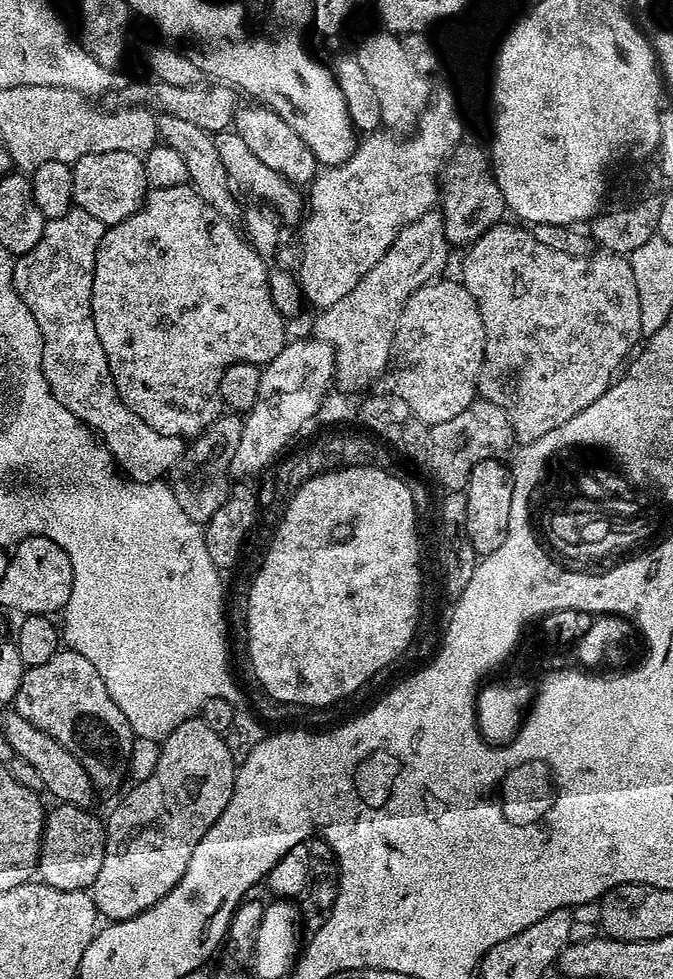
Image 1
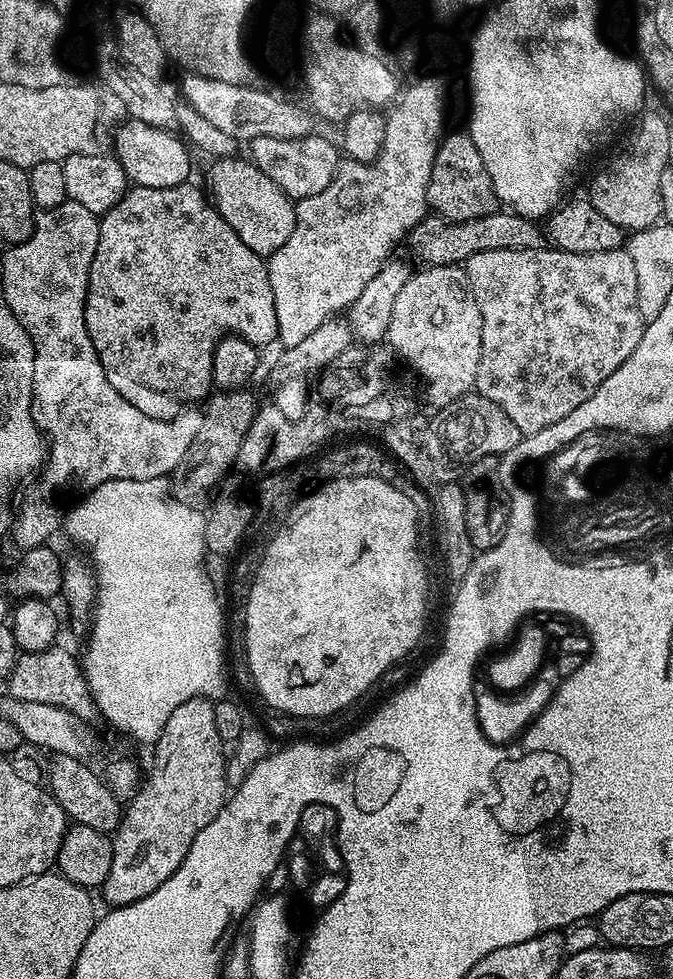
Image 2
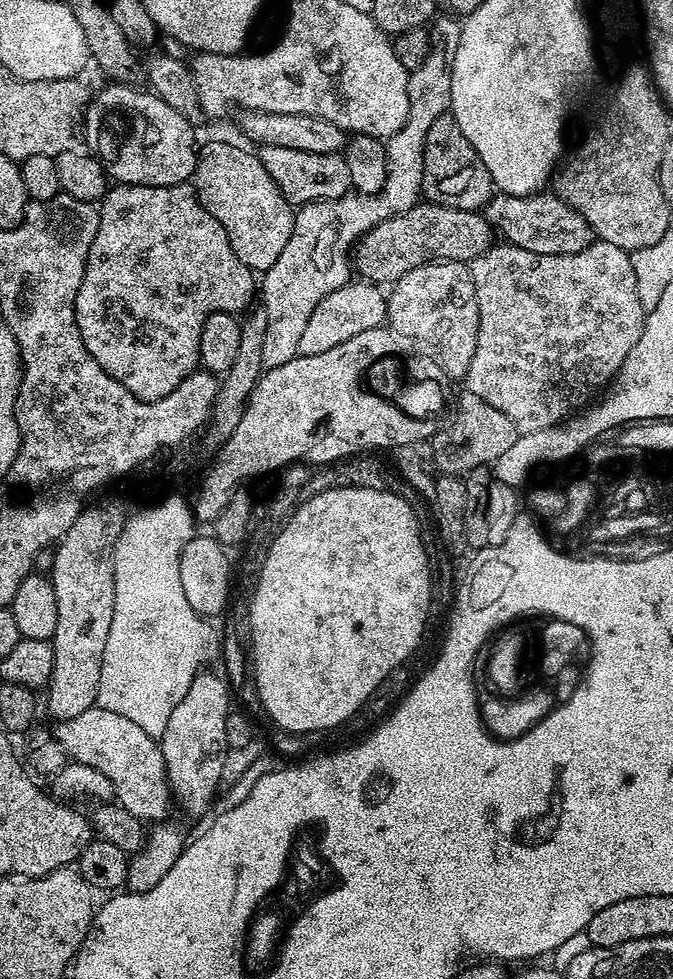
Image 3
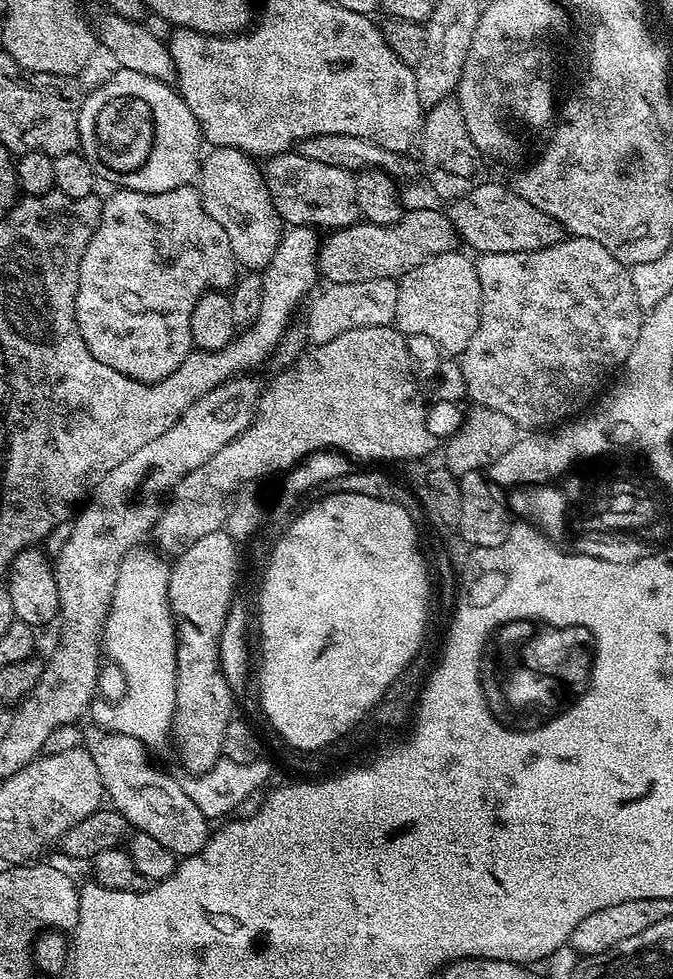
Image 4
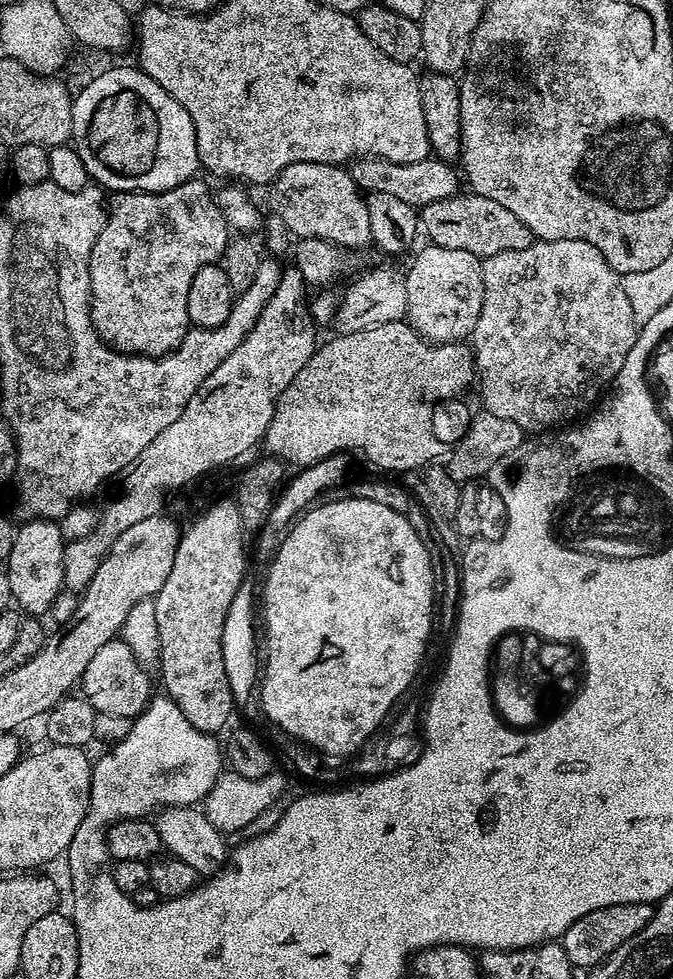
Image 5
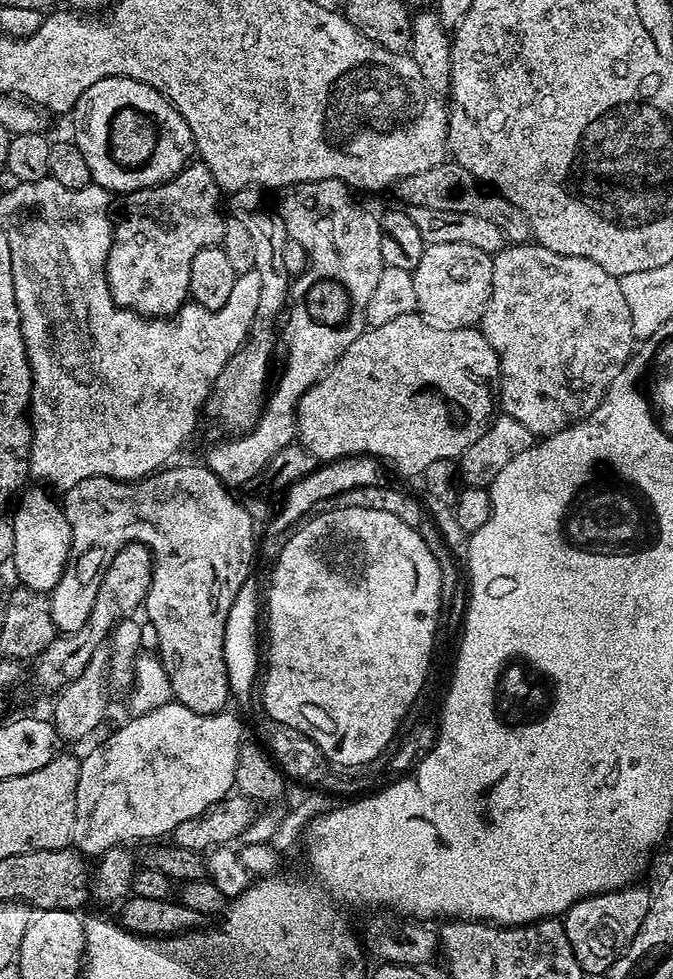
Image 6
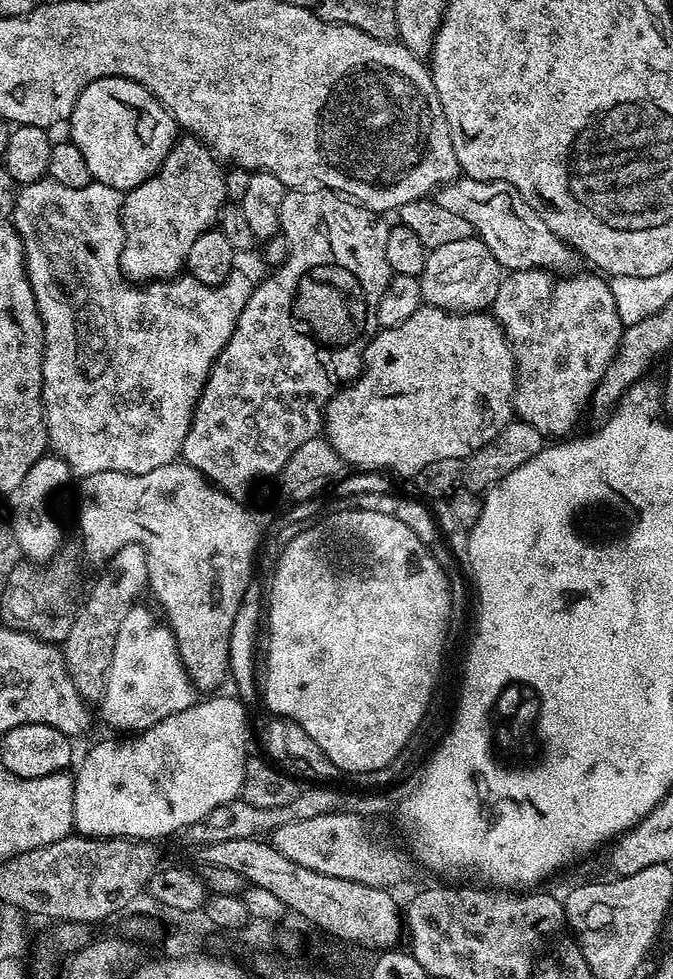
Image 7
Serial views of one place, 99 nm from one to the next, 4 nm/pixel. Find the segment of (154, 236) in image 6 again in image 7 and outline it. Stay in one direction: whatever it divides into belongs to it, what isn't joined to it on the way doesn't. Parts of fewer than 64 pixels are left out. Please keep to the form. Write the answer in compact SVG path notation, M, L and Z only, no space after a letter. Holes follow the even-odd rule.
M181 135L162 166L146 182L127 189L120 209L124 245L120 270L132 282L163 282L179 277L187 265L190 246L217 223L228 196L221 161L195 136Z

